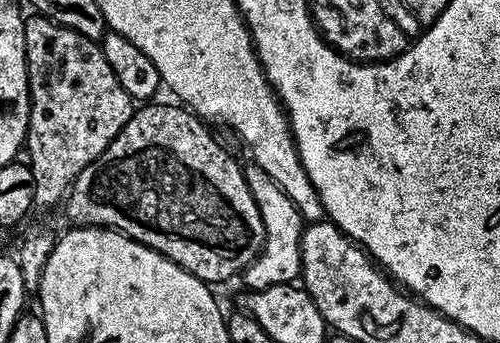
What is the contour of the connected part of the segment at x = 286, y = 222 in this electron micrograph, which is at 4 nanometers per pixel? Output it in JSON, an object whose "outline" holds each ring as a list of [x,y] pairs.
{"outline":[[[247,163],[244,171],[248,186],[252,190],[252,198],[256,198],[256,206],[264,222],[266,241],[262,253],[247,266],[245,272],[241,273],[240,280],[247,284],[247,289],[255,292],[277,284],[294,284],[302,271],[302,251],[298,244],[302,240],[304,221],[300,210],[292,206],[292,198],[288,198],[284,190],[280,190],[280,186],[276,186],[276,182],[268,178],[264,170],[260,170],[258,164]]]}

